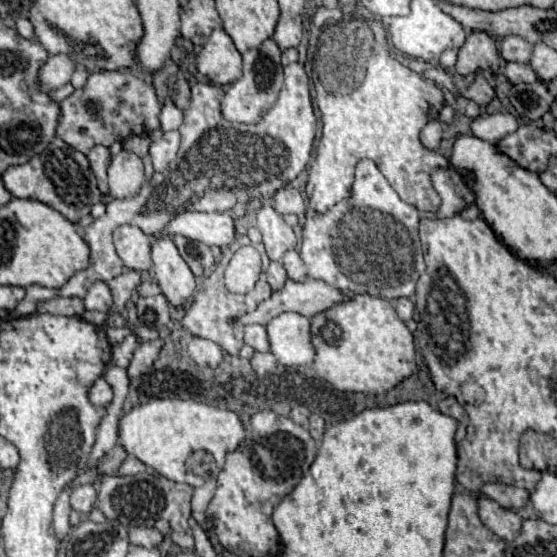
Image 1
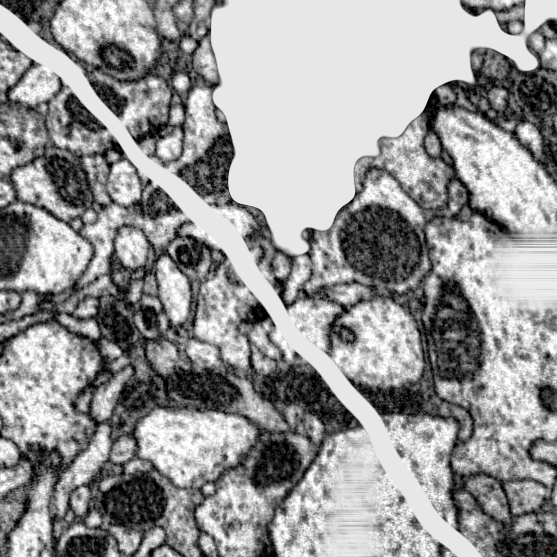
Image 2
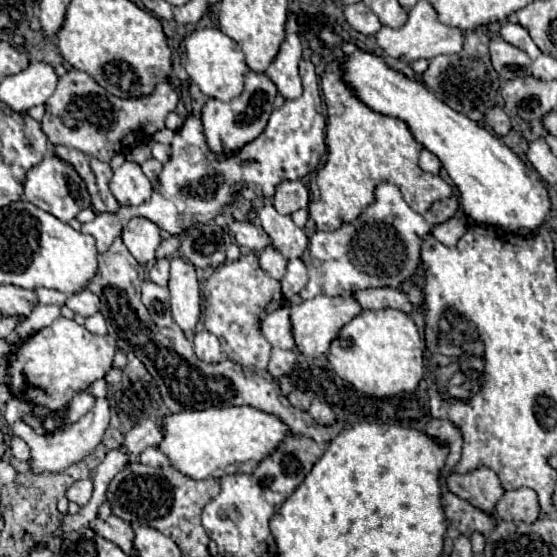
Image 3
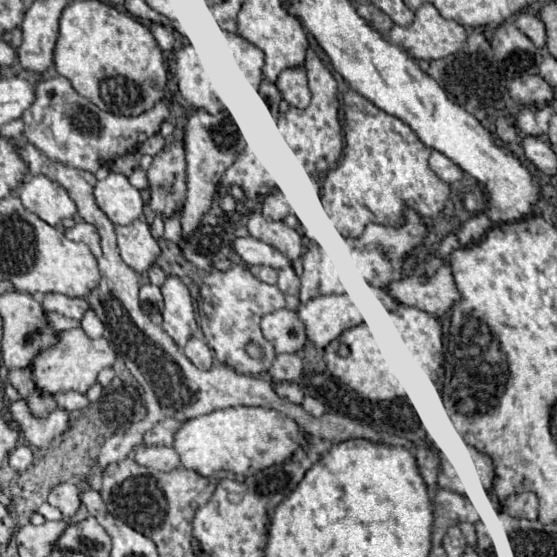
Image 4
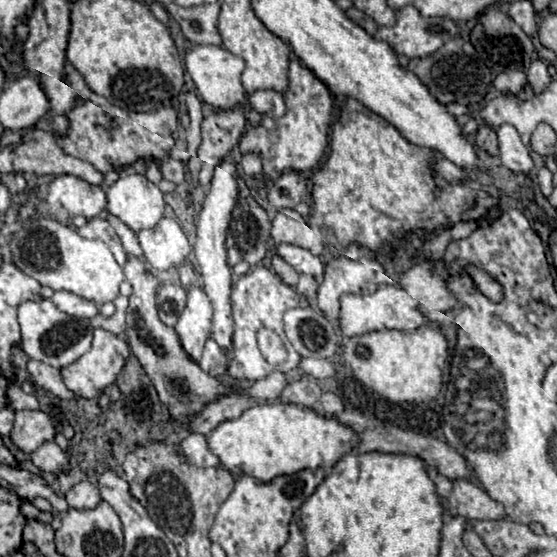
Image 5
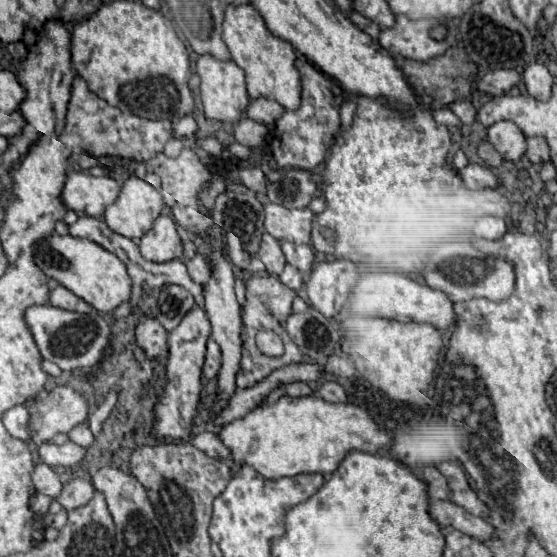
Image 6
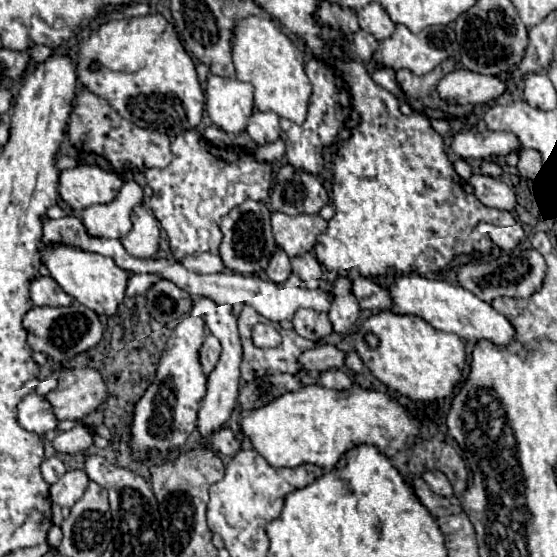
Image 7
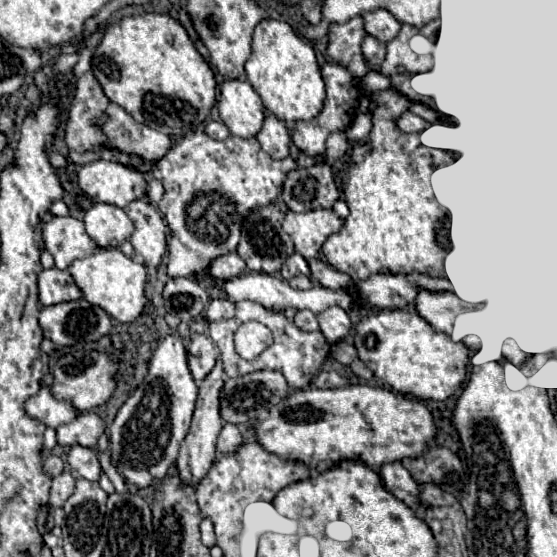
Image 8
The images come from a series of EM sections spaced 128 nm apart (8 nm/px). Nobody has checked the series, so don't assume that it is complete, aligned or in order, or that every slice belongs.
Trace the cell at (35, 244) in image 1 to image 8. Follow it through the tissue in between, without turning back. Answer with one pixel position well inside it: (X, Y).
(109, 279)

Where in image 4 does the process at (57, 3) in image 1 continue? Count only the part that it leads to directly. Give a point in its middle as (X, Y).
(109, 57)

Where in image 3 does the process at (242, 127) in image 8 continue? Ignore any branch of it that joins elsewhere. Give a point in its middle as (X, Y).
(216, 63)

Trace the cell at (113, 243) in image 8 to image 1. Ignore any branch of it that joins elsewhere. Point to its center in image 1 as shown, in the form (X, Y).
(126, 173)

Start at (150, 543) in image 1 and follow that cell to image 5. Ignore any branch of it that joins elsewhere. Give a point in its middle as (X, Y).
(86, 535)

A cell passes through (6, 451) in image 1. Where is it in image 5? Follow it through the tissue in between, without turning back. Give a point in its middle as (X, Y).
(49, 458)

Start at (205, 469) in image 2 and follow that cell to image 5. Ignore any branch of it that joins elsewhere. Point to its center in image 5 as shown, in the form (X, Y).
(272, 439)

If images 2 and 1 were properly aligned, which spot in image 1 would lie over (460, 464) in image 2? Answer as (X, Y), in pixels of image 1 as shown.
(454, 469)

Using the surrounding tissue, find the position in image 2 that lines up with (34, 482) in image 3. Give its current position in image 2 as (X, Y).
(29, 486)

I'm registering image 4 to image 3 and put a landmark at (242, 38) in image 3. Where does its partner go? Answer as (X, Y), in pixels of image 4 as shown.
(255, 32)

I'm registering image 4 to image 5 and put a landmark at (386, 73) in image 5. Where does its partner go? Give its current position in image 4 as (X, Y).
(403, 74)

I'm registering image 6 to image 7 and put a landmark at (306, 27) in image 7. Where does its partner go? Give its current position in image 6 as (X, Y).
(305, 20)

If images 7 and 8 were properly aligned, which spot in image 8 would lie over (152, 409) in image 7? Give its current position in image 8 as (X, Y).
(145, 411)

